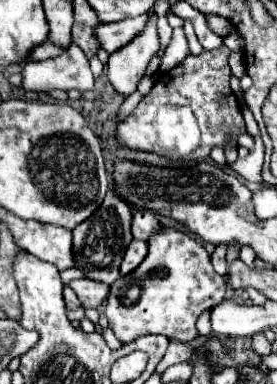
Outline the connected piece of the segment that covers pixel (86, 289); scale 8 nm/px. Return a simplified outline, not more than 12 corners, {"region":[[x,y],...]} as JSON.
{"region":[[75,279],[69,283],[85,309],[99,309],[109,285]]}

